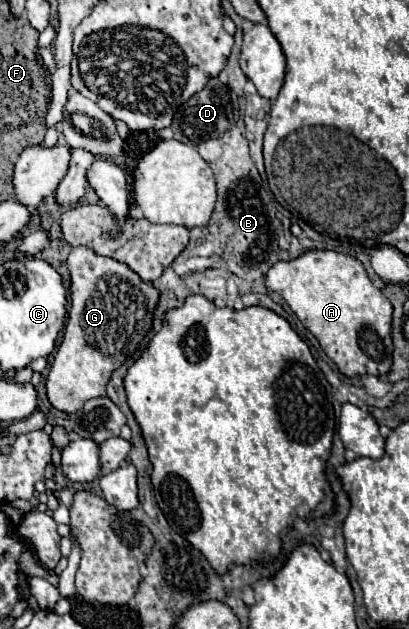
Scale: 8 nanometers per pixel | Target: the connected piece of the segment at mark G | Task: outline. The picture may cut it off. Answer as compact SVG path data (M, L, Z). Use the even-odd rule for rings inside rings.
M85 246L73 248L65 264L71 274L71 310L45 386L49 402L71 414L81 410L85 400L103 396L111 372L137 350L151 328L159 292L125 264L97 256Z

